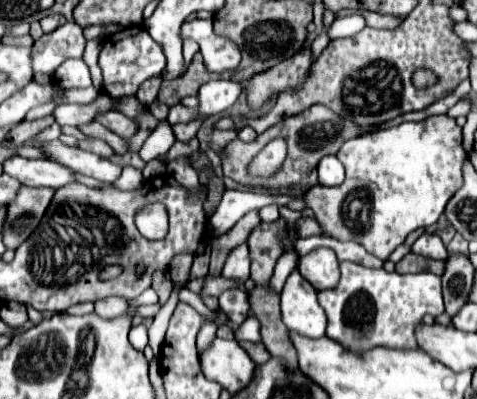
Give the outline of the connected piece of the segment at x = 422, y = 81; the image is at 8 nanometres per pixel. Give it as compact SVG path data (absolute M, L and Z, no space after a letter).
M419 69L419 71L413 73L413 85L417 89L429 89L431 85L437 83L435 79L437 79L437 75L431 73L431 71L427 71L427 69Z

